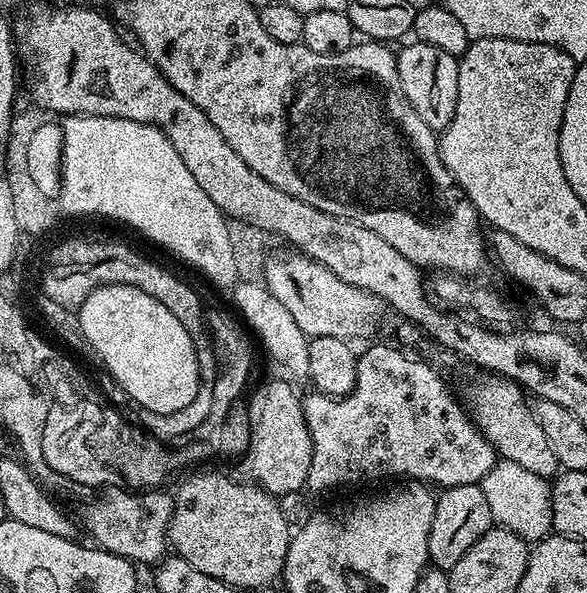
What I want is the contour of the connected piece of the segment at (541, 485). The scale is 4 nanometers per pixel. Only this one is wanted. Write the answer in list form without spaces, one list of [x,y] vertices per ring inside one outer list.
[[[500,459],[485,474],[481,481],[485,502],[489,502],[492,521],[500,528],[508,528],[528,542],[538,542],[552,535],[553,502],[551,487],[547,476],[539,476],[533,470],[521,466],[512,460]]]

